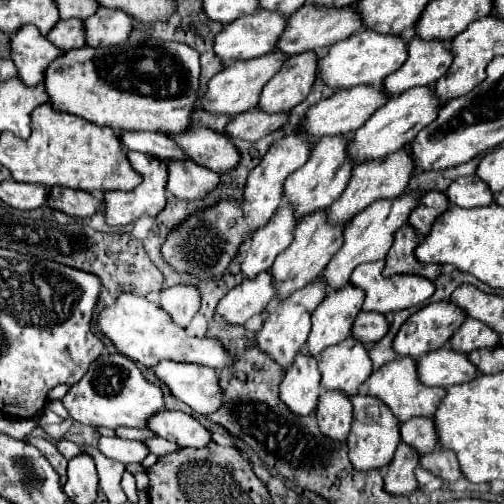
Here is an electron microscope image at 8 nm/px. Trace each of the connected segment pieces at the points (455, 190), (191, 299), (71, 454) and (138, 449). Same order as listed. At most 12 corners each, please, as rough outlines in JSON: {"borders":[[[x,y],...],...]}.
{"borders":[[[477,176],[455,180],[447,198],[459,208],[493,204],[491,190]],[[173,286],[159,294],[159,308],[179,326],[199,310],[193,286]],[[59,440],[55,446],[67,460],[81,454],[79,446],[69,440]],[[99,438],[97,448],[111,460],[141,462],[143,442]]]}

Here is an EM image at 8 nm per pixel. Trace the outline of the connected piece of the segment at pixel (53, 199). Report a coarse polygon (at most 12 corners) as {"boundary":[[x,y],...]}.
{"boundary":[[53,186],[47,206],[87,218],[99,200],[83,190]]}

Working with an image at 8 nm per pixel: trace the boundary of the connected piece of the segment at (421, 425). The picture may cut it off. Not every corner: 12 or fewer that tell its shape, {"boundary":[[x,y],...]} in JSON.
{"boundary":[[433,418],[401,424],[401,440],[419,456],[439,448]]}

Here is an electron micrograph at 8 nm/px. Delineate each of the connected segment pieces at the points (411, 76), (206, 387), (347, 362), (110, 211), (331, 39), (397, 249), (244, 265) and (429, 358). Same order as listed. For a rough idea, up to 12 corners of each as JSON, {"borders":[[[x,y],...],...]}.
{"borders":[[[413,38],[407,60],[383,80],[387,96],[433,86],[451,66],[441,40]],[[161,360],[149,370],[193,412],[221,406],[213,368]],[[349,336],[319,356],[321,390],[355,396],[373,374]],[[127,152],[141,174],[129,192],[105,192],[105,222],[127,226],[165,208],[165,162]],[[305,4],[273,52],[319,52],[363,30],[355,8]],[[403,224],[393,236],[383,276],[417,274],[435,280],[441,266],[421,264],[413,254],[417,232]],[[279,206],[245,248],[241,272],[251,280],[291,244],[297,222]],[[449,346],[417,360],[425,386],[449,388],[477,376],[465,354]]]}

